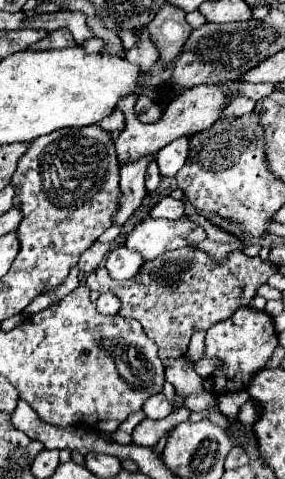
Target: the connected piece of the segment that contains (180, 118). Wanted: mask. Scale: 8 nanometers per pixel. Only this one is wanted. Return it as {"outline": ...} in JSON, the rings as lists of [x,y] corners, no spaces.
{"outline":[[[197,85],[193,89],[189,89],[187,93],[179,95],[175,101],[169,103],[169,107],[165,109],[161,121],[145,125],[135,117],[133,111],[135,105],[135,97],[125,97],[125,101],[121,101],[119,109],[123,111],[125,119],[127,119],[127,127],[123,129],[123,133],[117,137],[115,147],[117,147],[117,157],[119,157],[119,165],[129,163],[133,159],[139,159],[143,155],[149,153],[157,153],[161,151],[165,145],[169,145],[173,139],[181,137],[181,135],[193,135],[197,131],[205,131],[209,129],[221,115],[223,107],[227,105],[227,99],[223,95],[223,87],[213,87],[213,85]]]}

